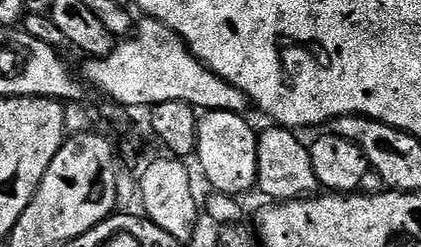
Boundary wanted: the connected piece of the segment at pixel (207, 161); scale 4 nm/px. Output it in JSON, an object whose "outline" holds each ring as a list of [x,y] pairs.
{"outline":[[[208,110],[200,117],[197,159],[212,191],[242,196],[246,190],[256,189],[259,180],[259,134],[245,119],[243,114],[224,110]]]}

